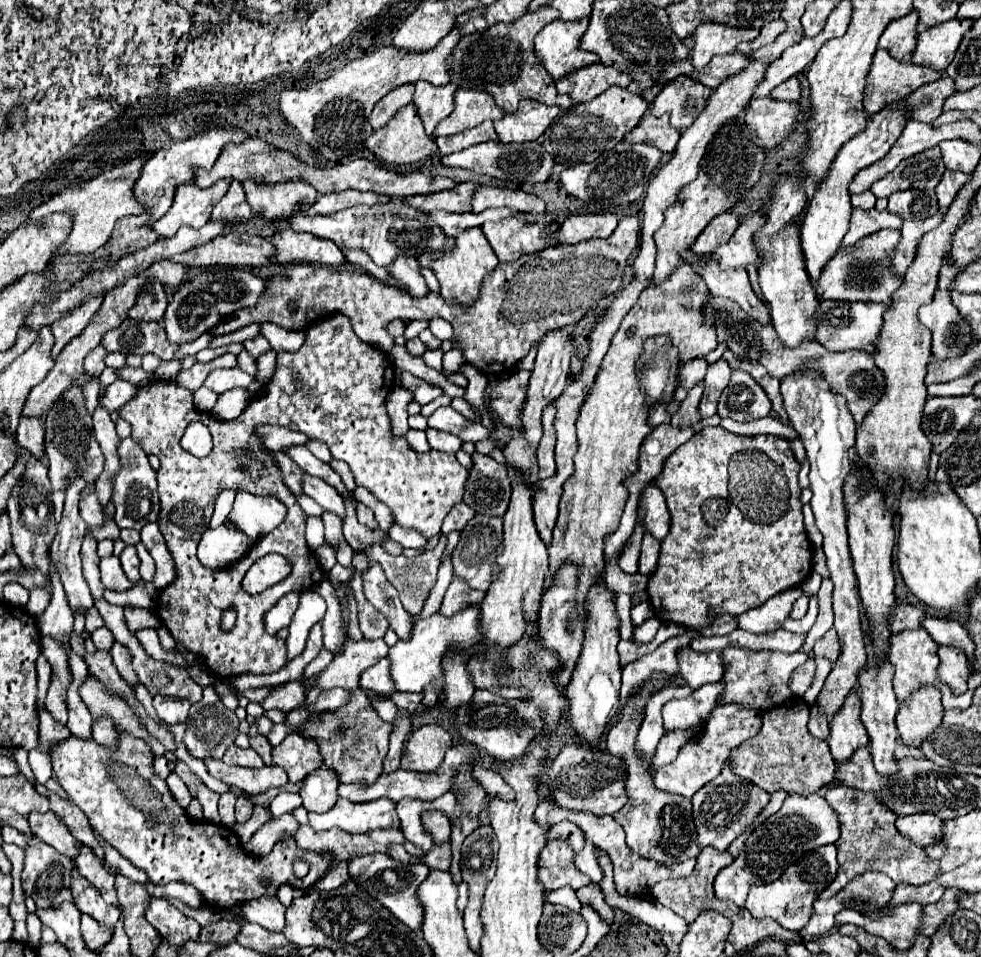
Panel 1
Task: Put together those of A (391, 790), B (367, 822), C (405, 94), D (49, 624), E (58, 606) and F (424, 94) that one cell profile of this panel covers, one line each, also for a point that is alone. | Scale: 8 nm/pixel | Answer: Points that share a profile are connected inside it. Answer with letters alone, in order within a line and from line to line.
A
B
C
D E
F

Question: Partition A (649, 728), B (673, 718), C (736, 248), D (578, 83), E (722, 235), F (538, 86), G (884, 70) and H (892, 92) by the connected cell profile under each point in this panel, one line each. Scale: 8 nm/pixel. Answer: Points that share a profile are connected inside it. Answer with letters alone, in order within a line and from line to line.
A
B
C
D
E
F
G H

